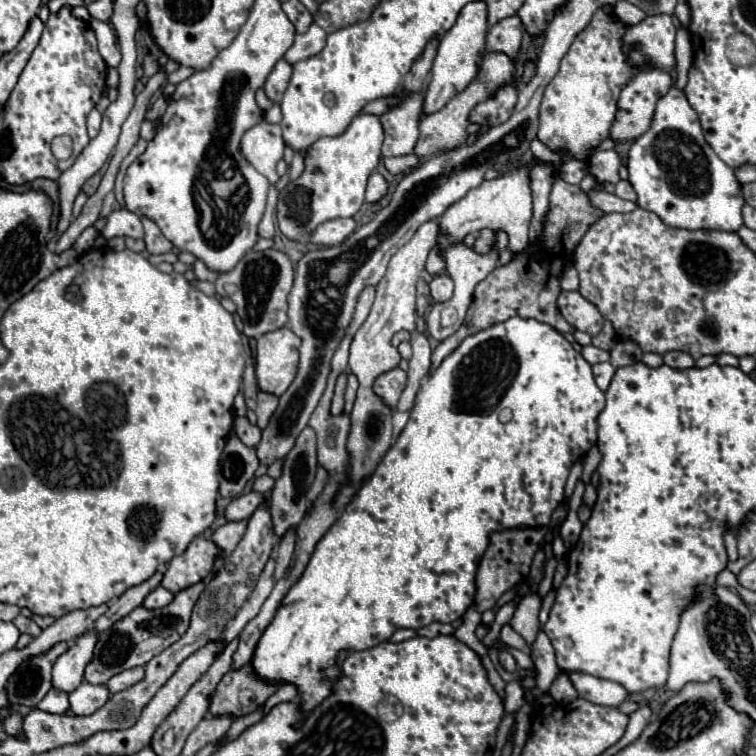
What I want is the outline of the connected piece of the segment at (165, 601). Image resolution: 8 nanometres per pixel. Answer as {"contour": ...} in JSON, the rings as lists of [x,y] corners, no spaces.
{"contour":[[[157,587],[155,591],[151,591],[151,593],[145,597],[143,607],[147,607],[147,609],[161,609],[161,607],[169,605],[169,603],[173,601],[173,597],[175,597],[175,595],[173,595],[169,589]]]}

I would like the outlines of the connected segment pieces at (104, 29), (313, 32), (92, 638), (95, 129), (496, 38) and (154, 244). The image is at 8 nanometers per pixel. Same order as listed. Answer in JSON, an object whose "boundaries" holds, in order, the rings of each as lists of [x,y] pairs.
{"boundaries":[[[[91,19],[91,29],[97,35],[97,43],[99,43],[99,53],[103,57],[103,61],[107,63],[107,67],[117,67],[121,61],[121,53],[115,45],[115,35],[109,23],[103,23],[99,19]]],[[[311,25],[307,33],[303,35],[295,35],[295,43],[293,47],[285,53],[285,59],[293,65],[301,59],[307,59],[307,57],[313,57],[315,53],[321,53],[323,51],[323,45],[327,41],[327,33],[319,27],[319,25]]],[[[91,629],[83,637],[75,639],[69,649],[53,665],[53,687],[71,693],[83,683],[85,667],[93,659],[93,649],[97,645],[97,631]]],[[[93,109],[87,117],[87,131],[89,137],[95,137],[99,133],[99,125],[101,125],[101,113],[97,113],[97,109]]],[[[517,15],[507,17],[497,25],[489,27],[483,55],[505,53],[513,63],[517,63],[521,51],[521,37],[523,37],[523,27],[519,25],[519,17]]],[[[143,219],[143,225],[145,225],[145,245],[147,245],[149,253],[161,255],[161,253],[169,253],[173,249],[173,243],[163,237],[161,229],[151,219]]]]}

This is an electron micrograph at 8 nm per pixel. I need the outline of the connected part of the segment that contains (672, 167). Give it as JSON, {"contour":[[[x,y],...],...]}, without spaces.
{"contour":[[[671,87],[665,97],[659,99],[655,109],[655,117],[651,121],[649,131],[639,137],[627,155],[627,169],[629,169],[629,183],[637,191],[637,205],[653,211],[665,225],[679,227],[679,229],[721,229],[721,231],[737,231],[743,225],[741,207],[745,205],[741,183],[735,179],[731,167],[727,167],[711,149],[711,145],[703,137],[703,129],[699,125],[699,117],[693,107],[687,103],[683,91]]]}

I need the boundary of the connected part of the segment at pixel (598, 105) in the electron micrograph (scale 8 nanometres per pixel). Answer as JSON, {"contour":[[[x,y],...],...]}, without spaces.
{"contour":[[[599,9],[599,13],[595,13],[595,17],[591,19],[591,25],[587,25],[587,29],[583,29],[575,37],[571,49],[567,51],[567,55],[561,61],[559,73],[551,79],[551,83],[545,89],[541,111],[539,111],[539,135],[537,137],[553,151],[563,147],[567,151],[565,159],[579,159],[579,161],[589,159],[593,149],[603,139],[609,137],[609,129],[611,129],[611,123],[613,123],[615,111],[617,111],[619,91],[633,75],[647,69],[647,67],[635,69],[627,63],[627,57],[621,51],[621,35],[623,33],[625,33],[625,25],[619,19],[615,19],[613,15],[605,13],[605,9]]]}

